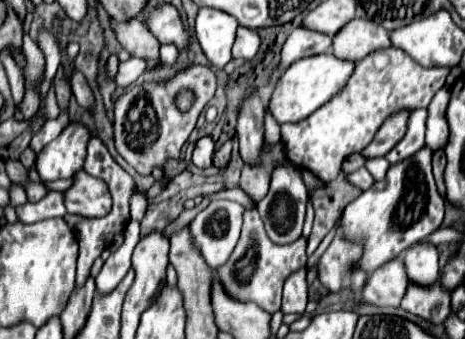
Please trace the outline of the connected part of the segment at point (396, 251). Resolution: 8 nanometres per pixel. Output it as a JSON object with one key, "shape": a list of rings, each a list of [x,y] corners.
{"shape":[[[425,146],[409,160],[393,164],[381,182],[375,182],[343,210],[343,238],[347,238],[347,242],[365,246],[357,270],[373,272],[375,268],[397,258],[411,244],[421,242],[441,226],[445,214],[445,198],[439,196],[433,180],[431,154],[433,150]]]}

